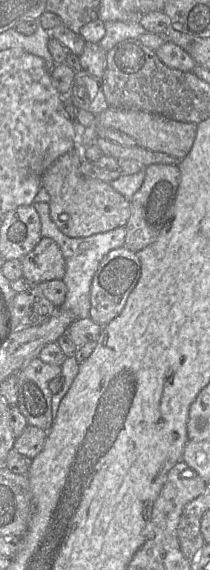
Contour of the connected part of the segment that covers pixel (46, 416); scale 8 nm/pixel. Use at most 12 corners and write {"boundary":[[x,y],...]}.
{"boundary":[[36,357],[17,372],[17,407],[28,425],[49,431],[49,382],[61,366]]}

